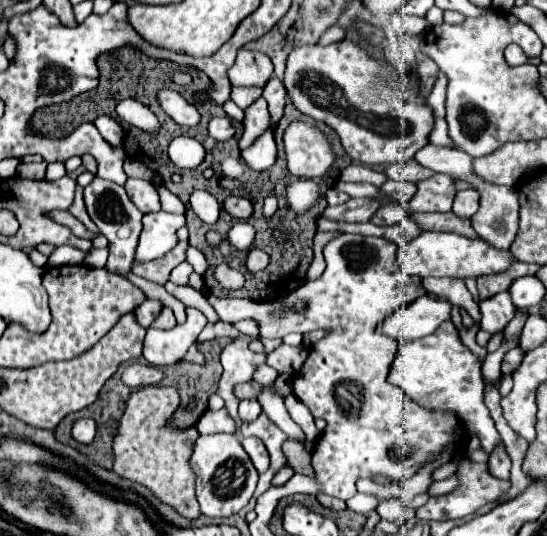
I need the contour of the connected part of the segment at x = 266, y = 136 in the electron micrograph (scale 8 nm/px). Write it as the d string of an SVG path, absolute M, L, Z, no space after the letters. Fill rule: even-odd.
M267 130L263 132L249 148L245 148L243 152L243 160L247 162L249 168L257 170L257 172L263 172L267 170L275 158L277 158L277 146L275 146L275 140L273 140L273 130Z

